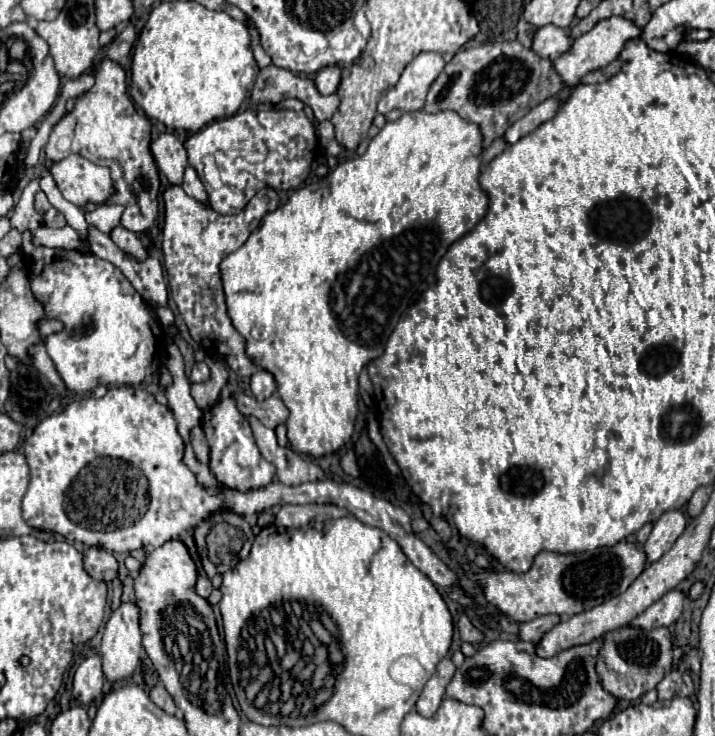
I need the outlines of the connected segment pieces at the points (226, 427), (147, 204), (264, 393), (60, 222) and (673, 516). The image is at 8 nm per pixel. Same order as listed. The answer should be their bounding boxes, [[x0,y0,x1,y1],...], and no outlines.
[[202,398,276,492],[44,58,162,236],[250,370,276,400],[44,208,66,228],[644,510,686,566]]

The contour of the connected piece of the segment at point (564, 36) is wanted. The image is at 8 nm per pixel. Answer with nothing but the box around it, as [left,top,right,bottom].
[532,26,570,60]

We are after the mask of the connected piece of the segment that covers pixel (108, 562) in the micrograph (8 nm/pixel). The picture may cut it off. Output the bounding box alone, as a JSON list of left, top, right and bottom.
[84,548,118,582]

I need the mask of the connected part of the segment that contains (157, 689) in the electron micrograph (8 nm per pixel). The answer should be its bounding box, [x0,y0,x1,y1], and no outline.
[150,684,178,714]

